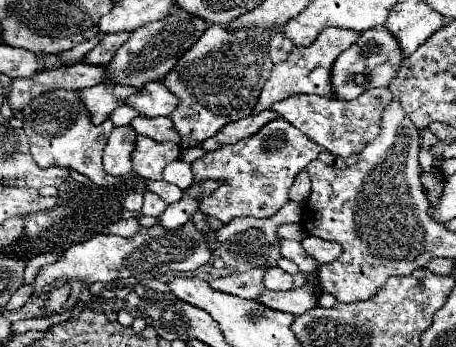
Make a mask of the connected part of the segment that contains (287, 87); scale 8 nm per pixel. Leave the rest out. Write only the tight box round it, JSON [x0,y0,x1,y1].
[256,28,358,112]

